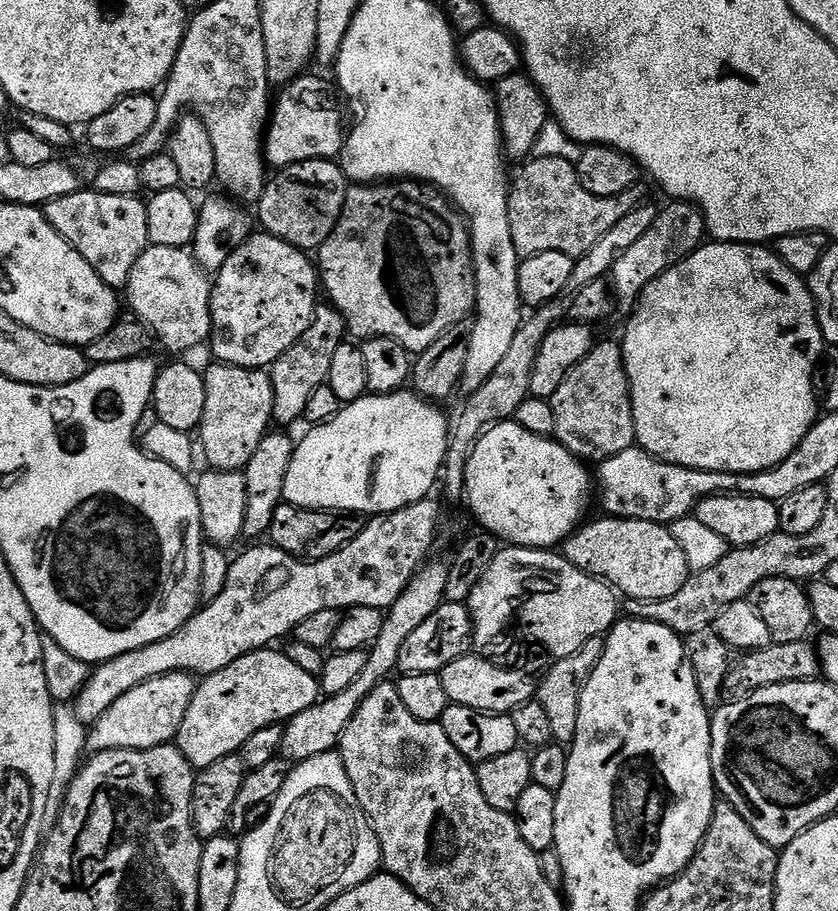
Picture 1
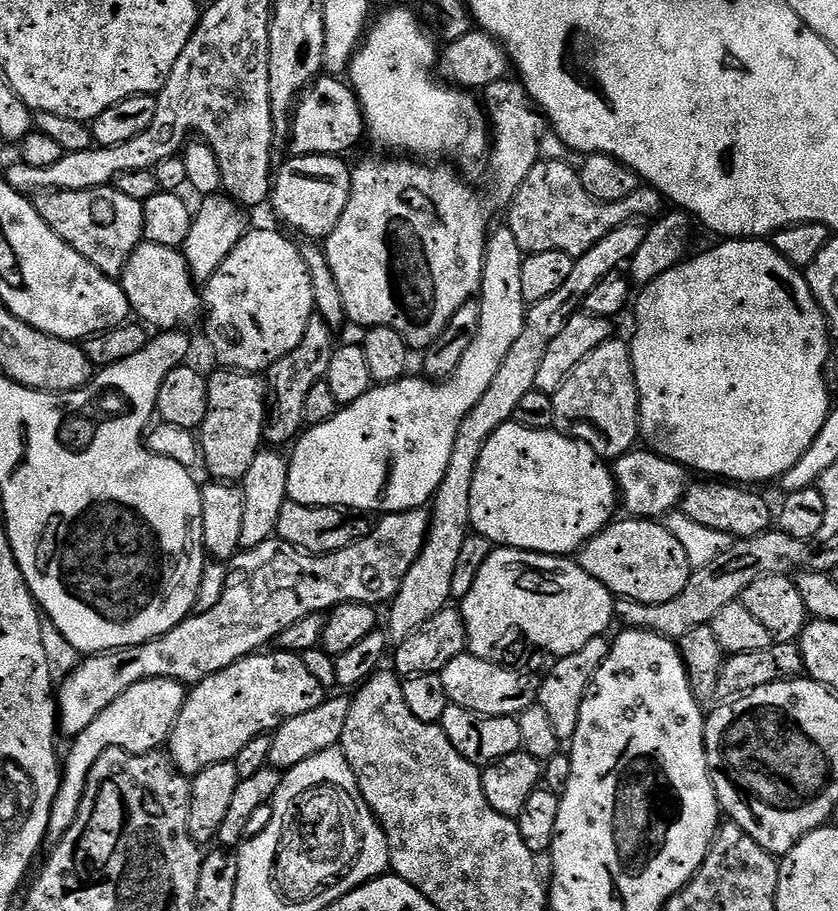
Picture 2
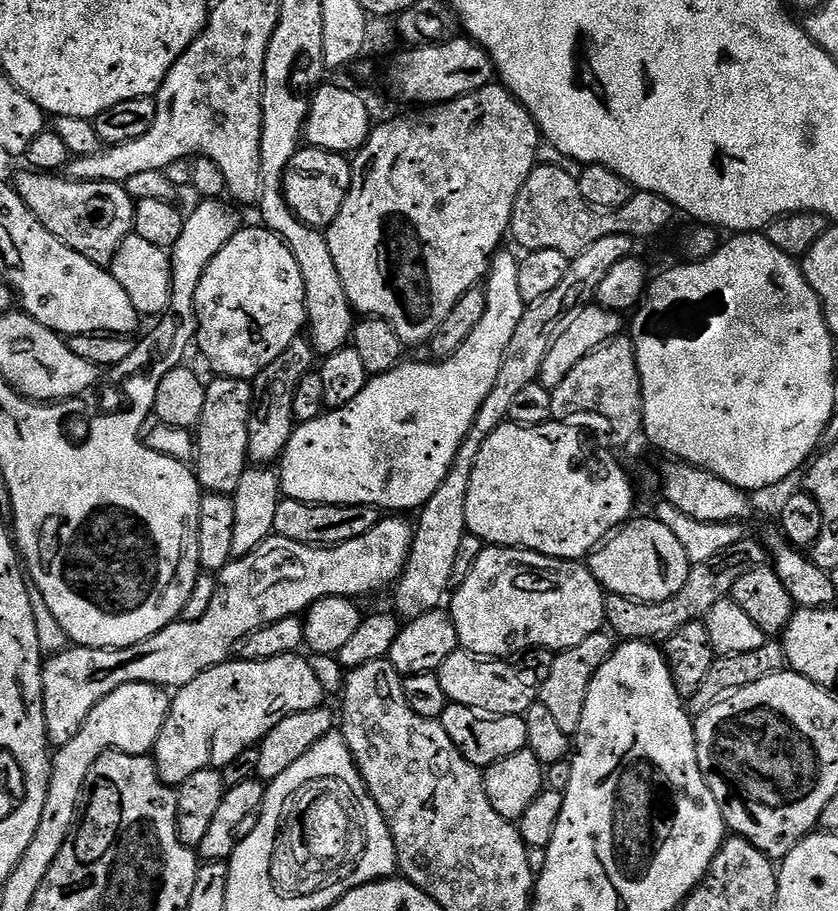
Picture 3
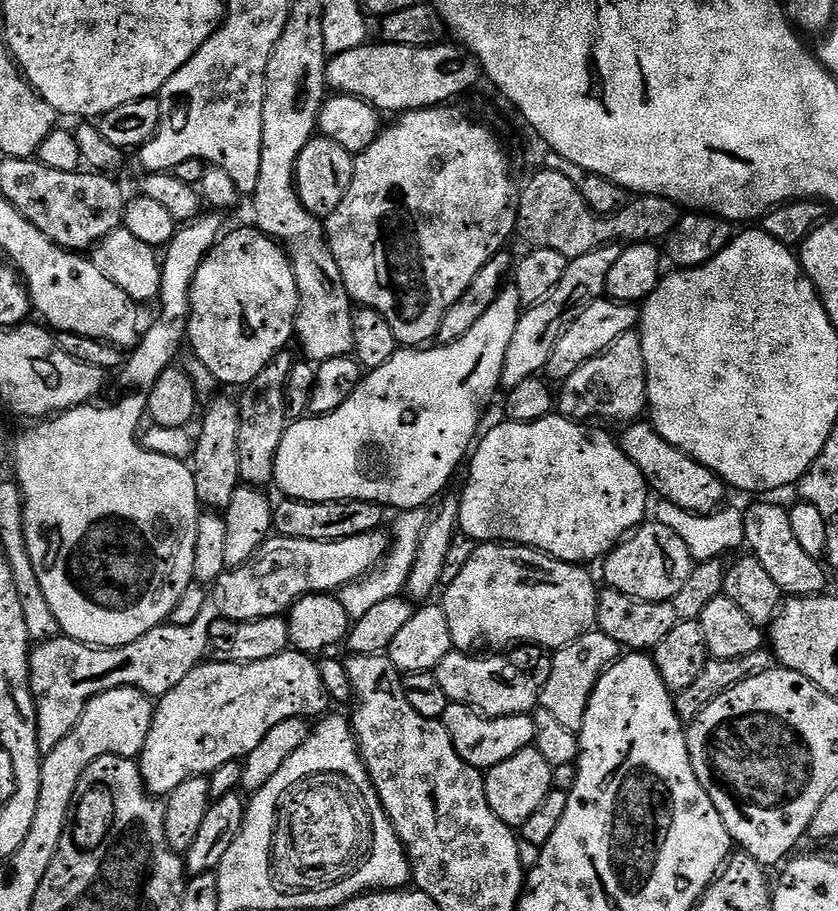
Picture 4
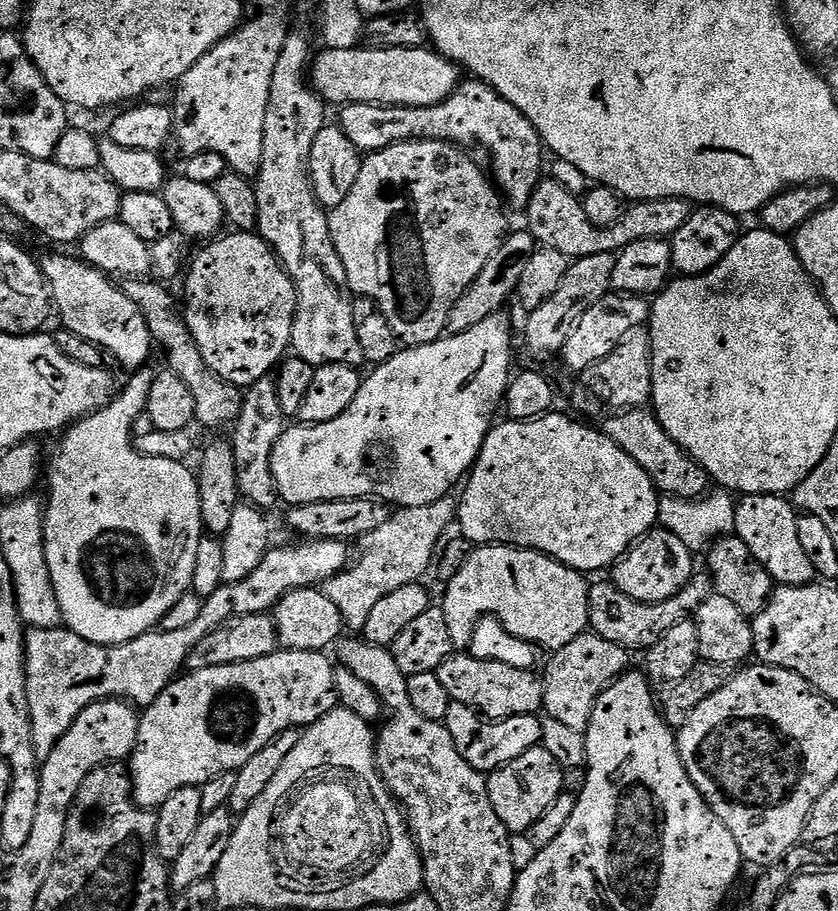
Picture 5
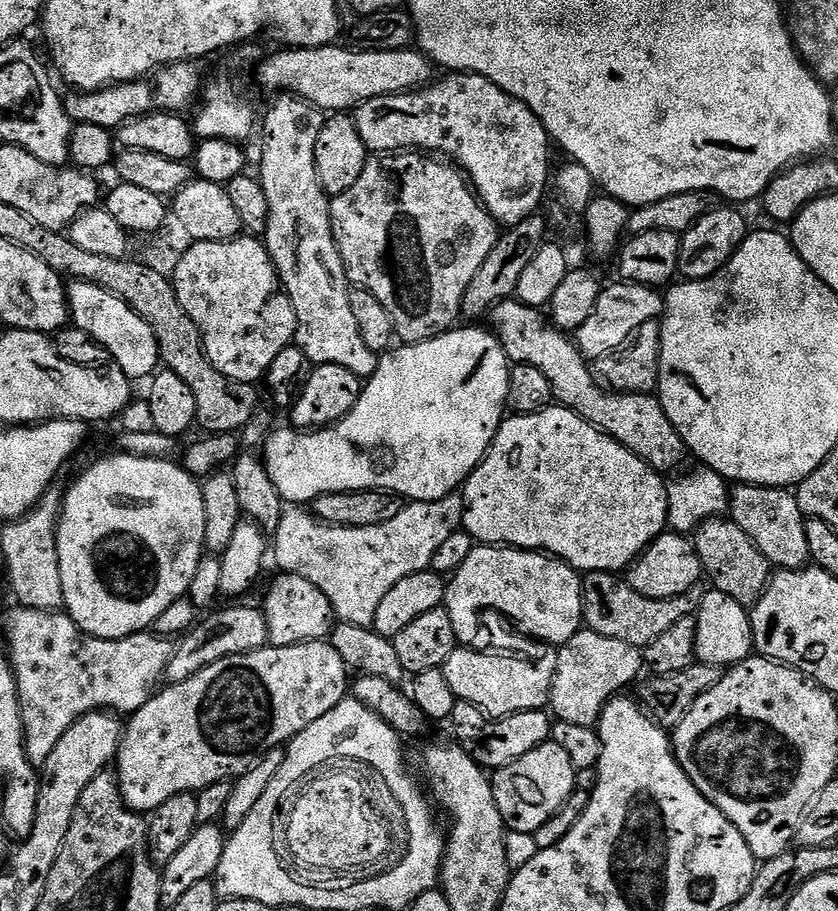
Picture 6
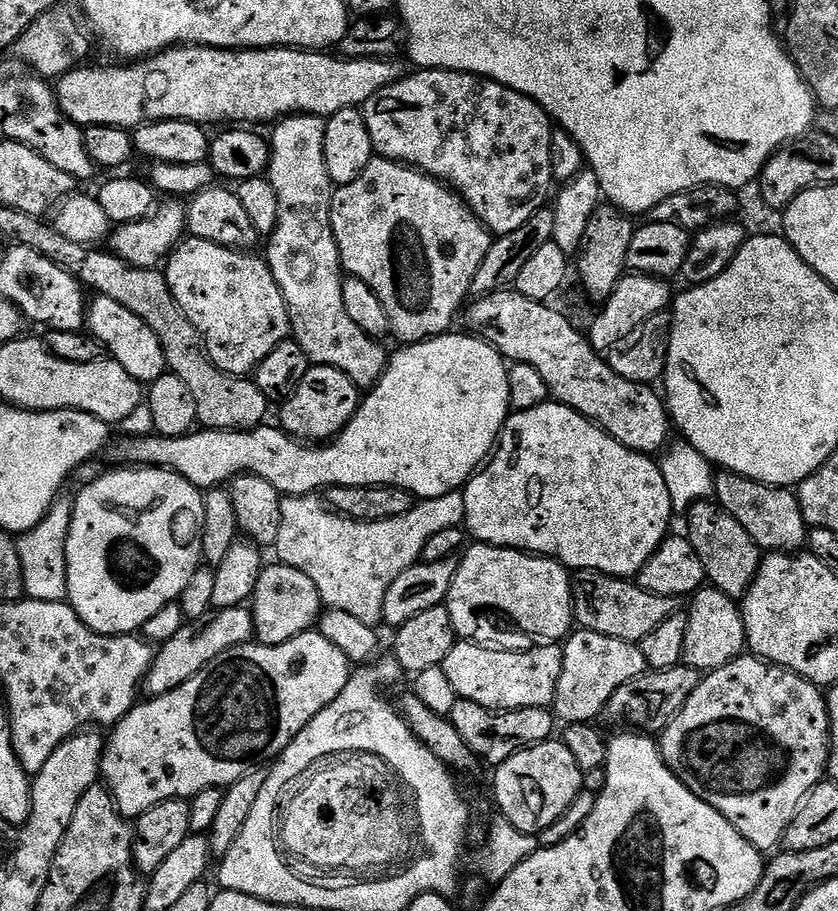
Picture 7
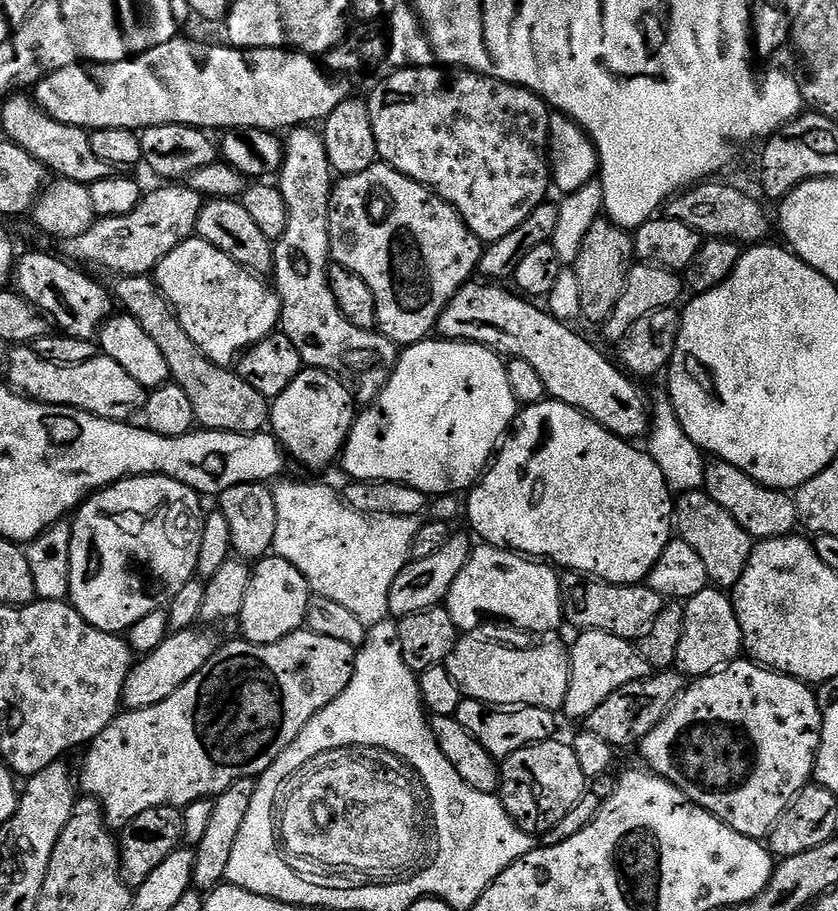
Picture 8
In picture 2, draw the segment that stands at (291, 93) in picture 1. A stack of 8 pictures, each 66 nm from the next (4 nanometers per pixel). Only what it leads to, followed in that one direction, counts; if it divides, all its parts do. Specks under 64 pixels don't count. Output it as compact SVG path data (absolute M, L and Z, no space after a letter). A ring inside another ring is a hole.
M327 74L312 81L298 97L298 103L290 117L290 141L292 156L343 157L366 136L364 111L352 91L351 83Z

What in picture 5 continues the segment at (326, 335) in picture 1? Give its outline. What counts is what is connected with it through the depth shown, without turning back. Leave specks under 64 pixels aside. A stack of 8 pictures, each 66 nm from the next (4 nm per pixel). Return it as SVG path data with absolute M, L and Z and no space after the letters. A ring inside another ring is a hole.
M266 375L244 392L244 406L240 419L231 429L230 443L234 454L234 470L238 470L238 490L247 503L256 508L271 510L281 503L280 491L272 469L274 446L282 438L286 427L286 417L278 403L278 386L271 375Z

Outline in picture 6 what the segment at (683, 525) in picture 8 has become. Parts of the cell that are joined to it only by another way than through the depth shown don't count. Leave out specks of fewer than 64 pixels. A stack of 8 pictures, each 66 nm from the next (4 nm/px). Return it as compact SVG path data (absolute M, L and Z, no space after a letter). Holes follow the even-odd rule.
M717 518L702 522L702 526L694 533L696 553L700 559L700 567L706 573L711 587L722 594L730 594L734 602L751 606L758 602L770 579L768 559L746 538L746 530L738 526L730 518Z

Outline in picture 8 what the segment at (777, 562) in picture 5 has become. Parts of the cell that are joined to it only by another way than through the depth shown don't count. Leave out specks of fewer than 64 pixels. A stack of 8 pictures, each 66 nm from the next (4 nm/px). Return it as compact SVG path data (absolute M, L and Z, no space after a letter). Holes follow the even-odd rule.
M713 459L706 463L703 491L714 498L714 502L718 502L722 510L728 511L730 518L734 518L734 522L738 522L738 526L742 526L742 530L746 530L753 541L790 536L797 531L795 499L787 491L767 488L765 484L750 478L750 474L738 470L738 466L730 466L730 462Z

